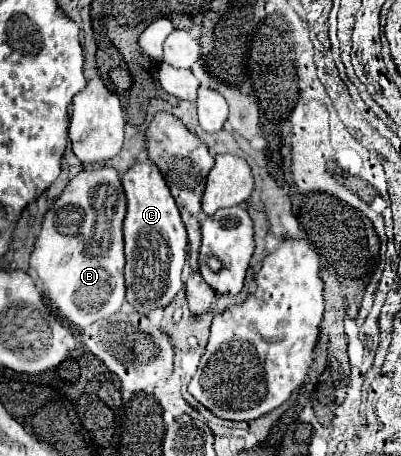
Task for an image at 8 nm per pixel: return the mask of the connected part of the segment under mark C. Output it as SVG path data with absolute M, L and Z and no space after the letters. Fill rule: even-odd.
M137 161L123 177L121 185L127 197L127 215L123 221L125 235L125 283L127 301L139 311L149 313L157 307L167 307L173 297L183 287L181 271L185 265L187 233L181 221L177 203L157 169L157 165L147 161ZM159 281L159 283L155 283Z

